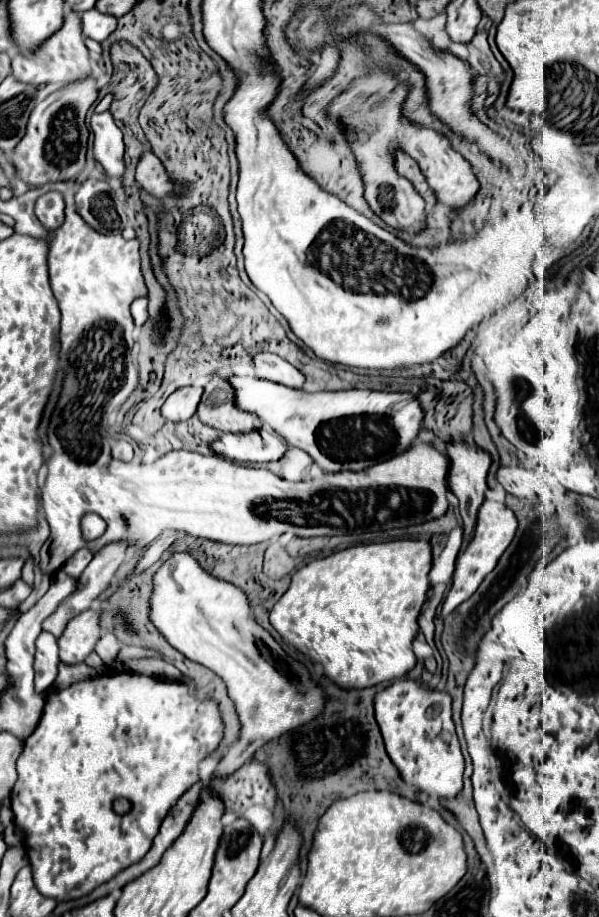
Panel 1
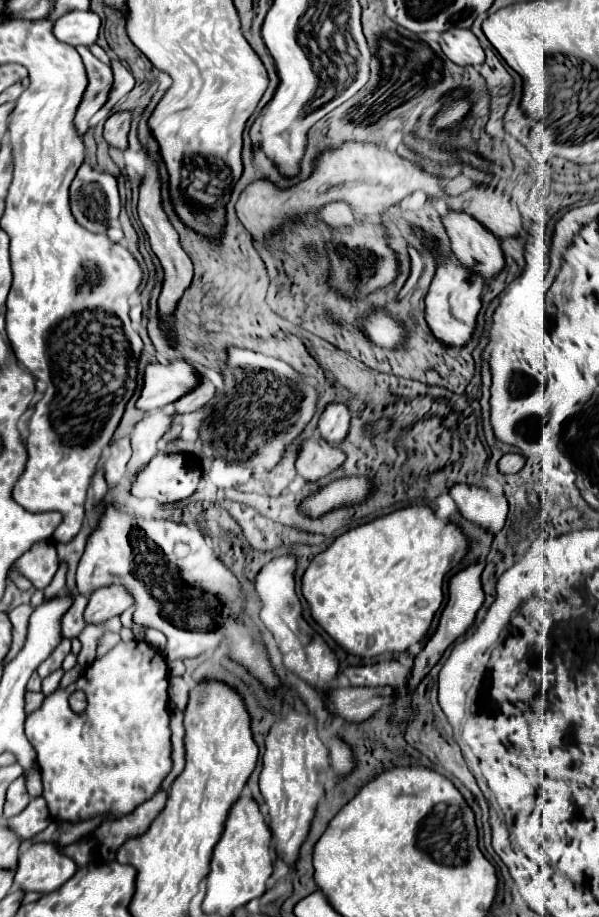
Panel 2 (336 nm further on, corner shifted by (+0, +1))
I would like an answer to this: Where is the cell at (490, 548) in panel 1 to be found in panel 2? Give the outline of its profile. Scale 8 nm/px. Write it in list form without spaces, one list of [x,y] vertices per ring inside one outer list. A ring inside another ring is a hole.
[[[465,483],[453,485],[449,489],[449,495],[457,503],[461,515],[465,519],[481,525],[483,529],[497,533],[505,525],[505,517],[509,511],[505,495],[493,497],[483,487],[465,485]]]

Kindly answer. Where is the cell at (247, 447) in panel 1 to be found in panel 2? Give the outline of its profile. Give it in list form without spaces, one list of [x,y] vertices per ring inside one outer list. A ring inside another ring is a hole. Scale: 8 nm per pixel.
[[[155,455],[133,479],[131,479],[131,493],[135,497],[153,497],[159,503],[173,503],[173,501],[181,501],[187,499],[197,483],[199,483],[201,471],[195,467],[195,461],[187,459],[185,455]]]

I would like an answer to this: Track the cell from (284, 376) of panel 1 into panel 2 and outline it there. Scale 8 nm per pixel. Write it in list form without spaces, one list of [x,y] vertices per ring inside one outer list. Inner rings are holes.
[[[331,403],[319,419],[319,431],[327,443],[343,443],[349,433],[351,415],[341,403]]]

